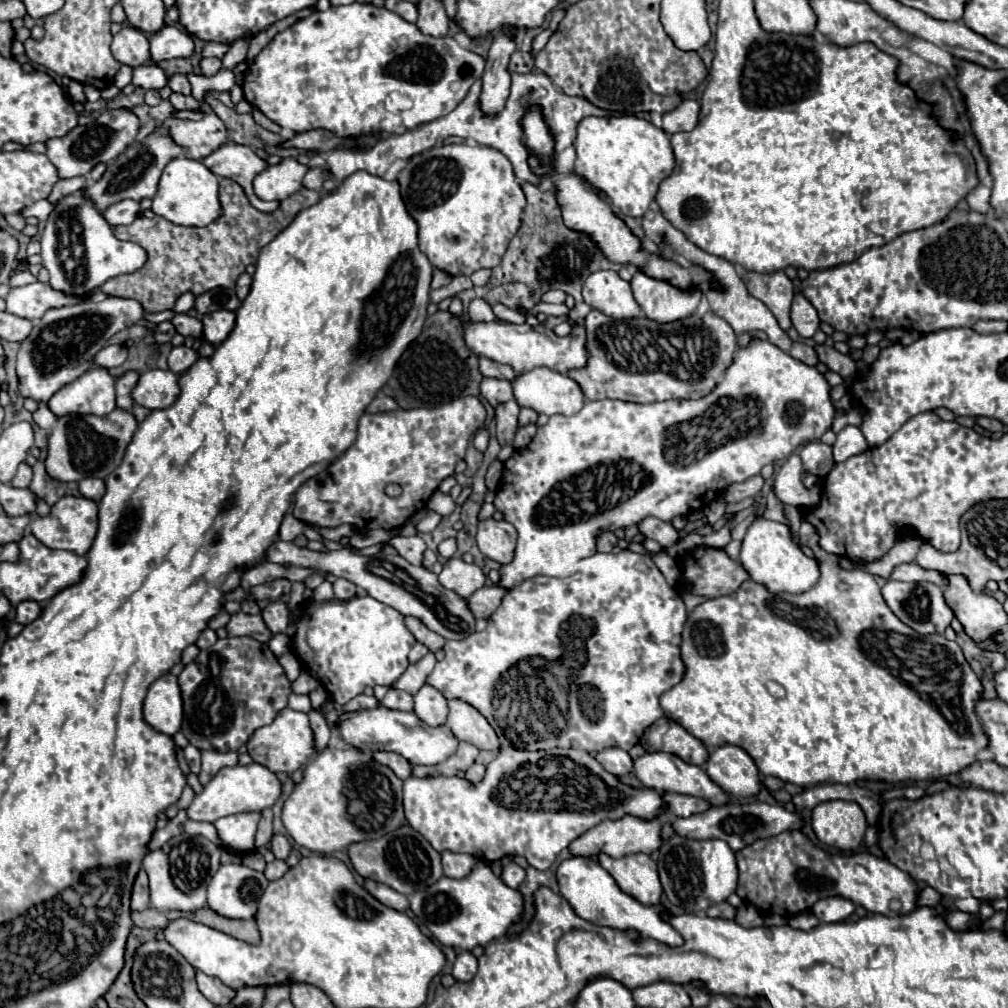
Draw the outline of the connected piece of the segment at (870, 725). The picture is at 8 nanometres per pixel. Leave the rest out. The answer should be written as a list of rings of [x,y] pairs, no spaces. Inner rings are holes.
[[[801,519],[799,535],[801,535],[801,541],[805,545],[809,545],[815,551],[817,559],[821,561],[819,563],[821,577],[819,577],[817,585],[805,593],[799,593],[799,595],[791,595],[791,593],[775,593],[773,595],[763,585],[753,583],[753,581],[745,581],[745,583],[741,583],[741,587],[735,593],[731,593],[727,597],[707,599],[705,603],[697,605],[689,613],[685,629],[683,629],[681,657],[687,667],[685,677],[681,683],[677,683],[673,689],[669,689],[667,693],[663,693],[659,697],[659,703],[661,703],[663,711],[667,713],[667,717],[671,717],[679,725],[683,725],[693,737],[703,741],[705,747],[721,747],[727,743],[737,745],[753,757],[755,765],[759,767],[759,771],[763,775],[773,775],[773,777],[779,777],[781,781],[787,781],[787,783],[793,783],[799,787],[811,787],[811,785],[819,785],[819,783],[853,783],[859,779],[887,781],[887,783],[929,781],[929,779],[955,775],[957,771],[963,771],[965,767],[969,767],[969,763],[973,763],[973,759],[977,759],[977,753],[987,749],[989,739],[985,739],[985,731],[981,731],[981,719],[977,719],[977,711],[975,711],[977,699],[983,699],[981,679],[977,679],[977,675],[973,675],[973,669],[969,667],[961,647],[955,641],[947,641],[939,633],[919,635],[909,625],[899,621],[895,617],[895,613],[887,607],[875,577],[869,575],[867,571],[861,571],[861,569],[851,569],[851,571],[839,569],[839,565],[837,565],[839,557],[825,553],[817,545],[815,529],[809,523],[805,523],[803,519]],[[749,603],[753,603],[757,609],[755,617],[743,615],[743,605],[749,605]],[[769,681],[779,683],[787,691],[787,695],[783,699],[769,695],[769,691],[767,691]]]

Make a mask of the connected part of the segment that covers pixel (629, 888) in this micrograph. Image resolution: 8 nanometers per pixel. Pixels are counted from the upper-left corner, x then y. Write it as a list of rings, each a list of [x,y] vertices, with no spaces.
[[[605,853],[599,857],[599,865],[609,871],[621,891],[635,897],[643,905],[659,905],[661,883],[655,861],[645,853],[629,855],[629,859],[613,859]]]

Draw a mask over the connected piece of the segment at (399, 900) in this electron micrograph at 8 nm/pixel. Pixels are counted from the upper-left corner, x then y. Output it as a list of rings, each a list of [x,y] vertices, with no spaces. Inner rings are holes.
[[[365,879],[363,881],[363,887],[377,899],[381,901],[383,905],[395,909],[395,911],[405,911],[409,907],[409,899],[405,895],[401,895],[399,891],[393,891],[391,887],[383,885],[383,883],[377,883],[377,881],[371,881],[371,879]]]

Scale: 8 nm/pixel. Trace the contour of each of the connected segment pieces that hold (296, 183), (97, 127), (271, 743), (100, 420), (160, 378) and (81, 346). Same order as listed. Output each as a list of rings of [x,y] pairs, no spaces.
[[[285,157],[279,165],[269,165],[257,175],[253,181],[255,193],[263,201],[283,201],[303,187],[301,181],[307,171],[307,165],[297,163],[293,157]]]
[[[109,109],[101,113],[93,123],[85,127],[75,127],[65,137],[49,139],[47,145],[47,157],[57,167],[61,179],[71,179],[77,175],[87,175],[97,163],[105,163],[113,157],[117,157],[137,135],[139,131],[139,119],[133,115],[133,111],[127,109]]]
[[[287,707],[281,709],[277,719],[273,719],[271,725],[259,727],[251,735],[251,739],[247,743],[247,753],[253,757],[255,763],[265,765],[275,773],[279,773],[279,771],[293,773],[299,767],[307,765],[307,761],[313,755],[313,731],[309,727],[307,715],[299,713],[299,711],[293,711],[293,709],[287,709]]]
[[[115,407],[109,415],[63,415],[57,417],[55,427],[49,433],[45,469],[55,481],[79,481],[85,477],[107,479],[111,463],[117,467],[125,455],[129,439],[137,431],[137,419],[131,411]]]
[[[153,369],[139,377],[137,387],[133,389],[135,403],[147,407],[147,409],[161,409],[171,407],[179,395],[177,387],[177,375],[171,371]]]
[[[107,297],[101,303],[83,303],[83,305],[71,305],[71,307],[59,307],[49,309],[41,319],[33,321],[31,335],[21,343],[19,355],[17,355],[17,375],[19,375],[19,389],[23,397],[33,397],[35,401],[49,401],[53,393],[57,393],[63,385],[71,383],[73,379],[81,377],[93,363],[93,357],[103,345],[123,331],[125,327],[135,325],[143,317],[143,307],[135,299],[121,299],[121,297]]]

